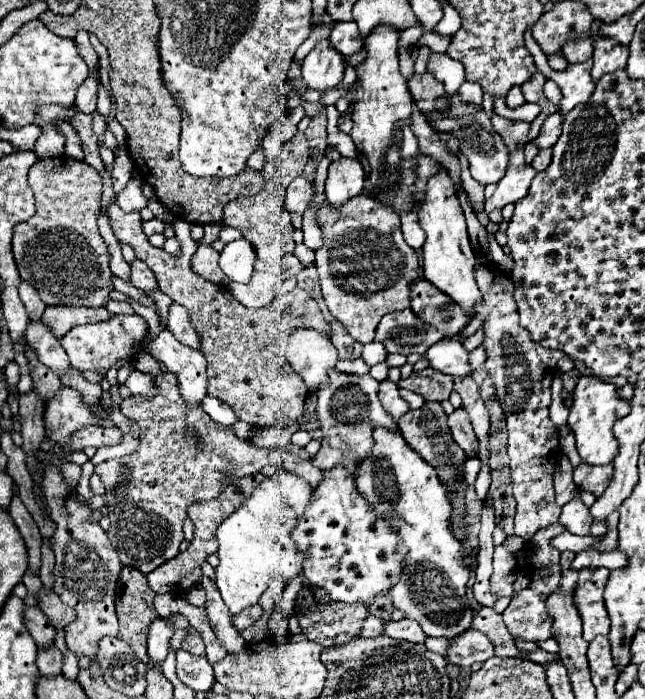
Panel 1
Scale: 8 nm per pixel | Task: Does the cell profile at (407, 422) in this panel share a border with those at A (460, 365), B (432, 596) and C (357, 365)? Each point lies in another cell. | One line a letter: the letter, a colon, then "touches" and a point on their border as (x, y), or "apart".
A: apart
B: touches (424, 460)
C: apart

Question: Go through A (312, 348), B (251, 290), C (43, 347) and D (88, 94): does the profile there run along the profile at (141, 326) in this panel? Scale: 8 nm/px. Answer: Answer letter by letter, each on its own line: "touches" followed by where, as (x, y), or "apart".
A: apart
B: apart
C: touches (67, 354)
D: apart

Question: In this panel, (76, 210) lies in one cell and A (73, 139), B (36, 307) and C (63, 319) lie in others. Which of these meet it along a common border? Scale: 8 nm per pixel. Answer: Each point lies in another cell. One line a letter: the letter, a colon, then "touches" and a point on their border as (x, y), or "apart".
A: touches (73, 158)
B: touches (36, 291)
C: touches (75, 306)

